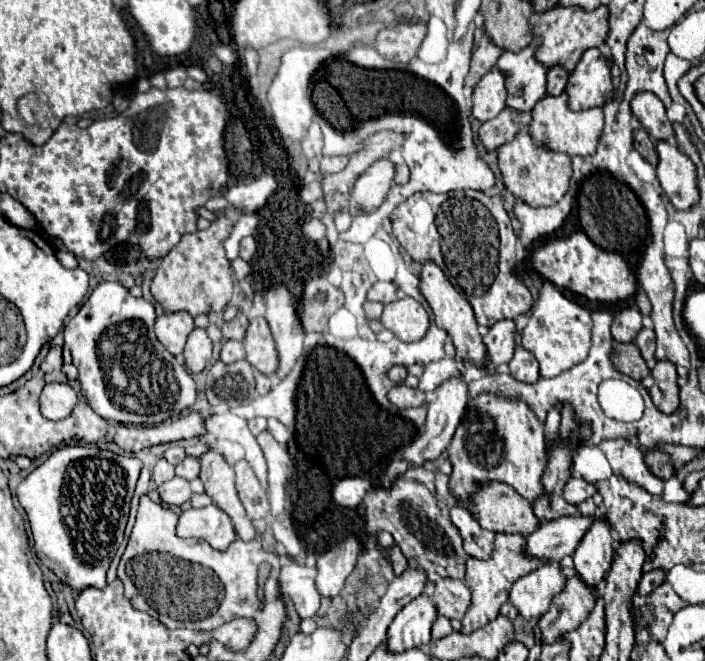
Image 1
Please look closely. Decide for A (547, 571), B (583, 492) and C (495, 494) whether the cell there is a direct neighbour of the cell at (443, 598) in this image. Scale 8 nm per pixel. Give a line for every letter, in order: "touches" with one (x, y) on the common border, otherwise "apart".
A: apart
B: apart
C: apart

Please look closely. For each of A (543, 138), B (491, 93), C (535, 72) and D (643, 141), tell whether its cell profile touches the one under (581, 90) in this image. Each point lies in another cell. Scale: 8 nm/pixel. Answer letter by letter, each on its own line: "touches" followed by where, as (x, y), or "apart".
A: touches (577, 111)
B: apart
C: apart
D: apart

